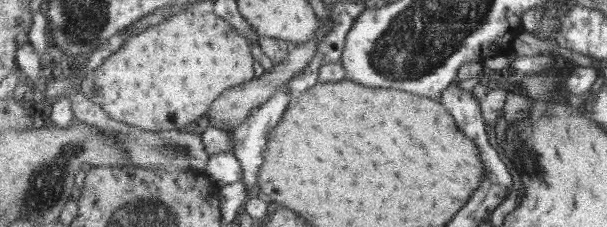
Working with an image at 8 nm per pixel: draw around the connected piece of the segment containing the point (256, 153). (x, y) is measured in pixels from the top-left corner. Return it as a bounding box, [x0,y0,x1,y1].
[233,87,294,190]

